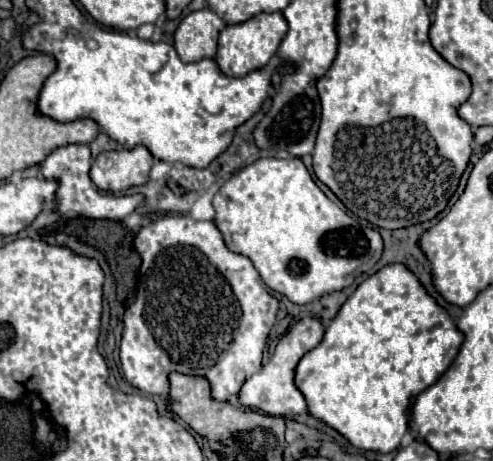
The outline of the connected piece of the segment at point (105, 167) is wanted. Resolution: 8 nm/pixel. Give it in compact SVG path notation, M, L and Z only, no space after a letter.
M144 146L100 152L92 164L90 178L104 192L120 192L146 184L154 162L154 156Z

